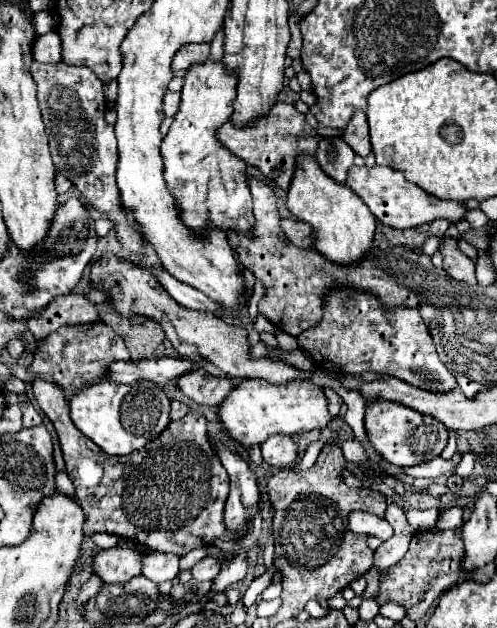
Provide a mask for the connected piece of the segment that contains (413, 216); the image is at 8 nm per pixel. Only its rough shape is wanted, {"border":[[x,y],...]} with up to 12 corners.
{"border":[[351,166],[347,186],[377,220],[413,228],[465,204],[437,200],[385,166]]}

